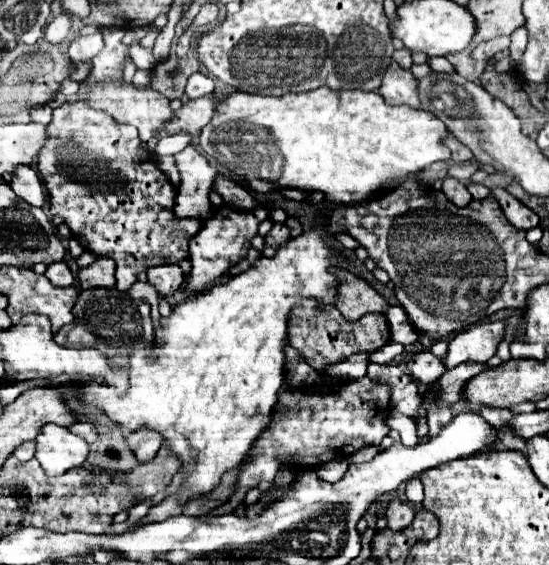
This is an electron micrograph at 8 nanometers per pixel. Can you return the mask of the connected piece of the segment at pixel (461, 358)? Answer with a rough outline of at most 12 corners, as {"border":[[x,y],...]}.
{"border":[[504,321],[480,323],[450,339],[446,369],[486,363],[504,335]]}

